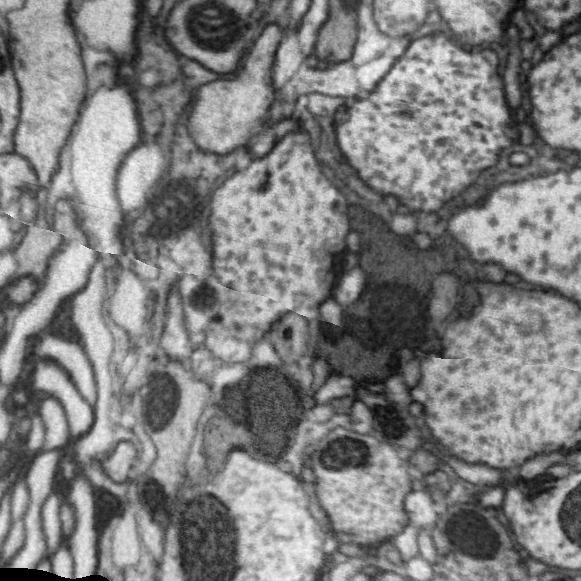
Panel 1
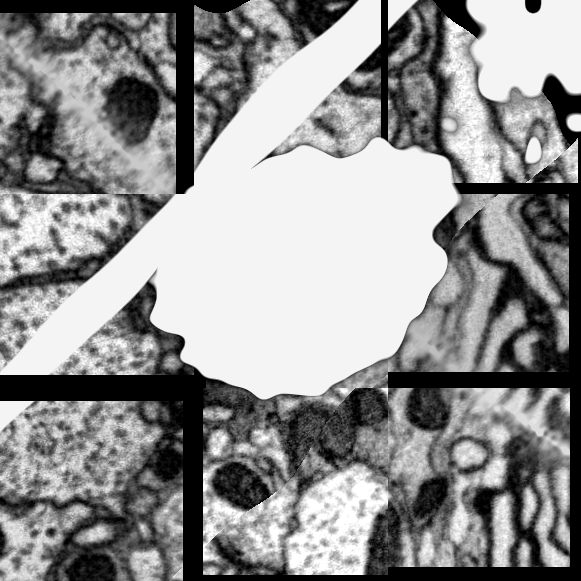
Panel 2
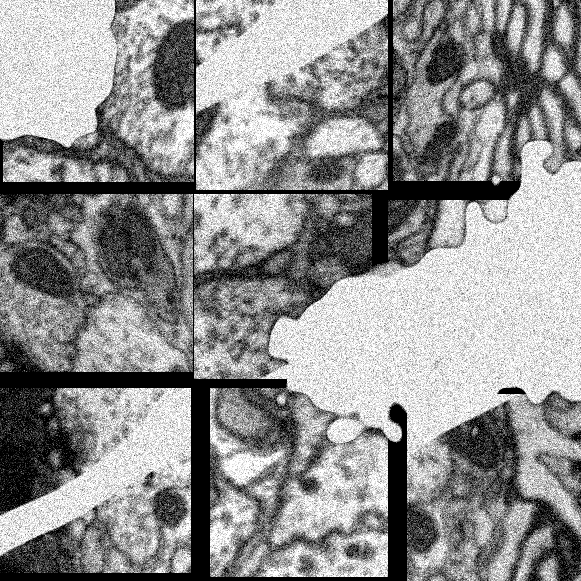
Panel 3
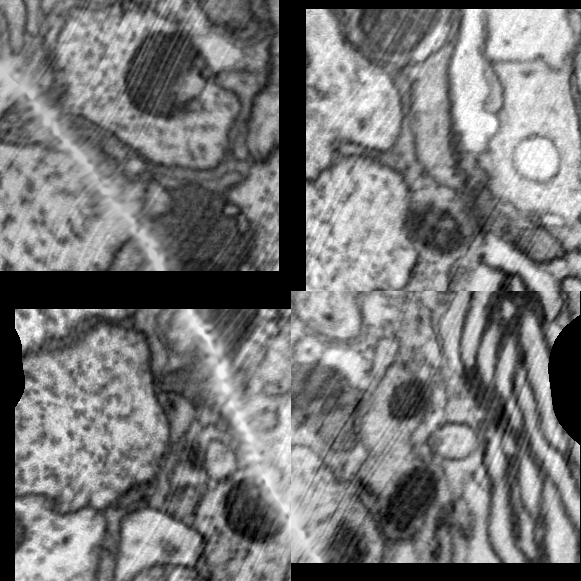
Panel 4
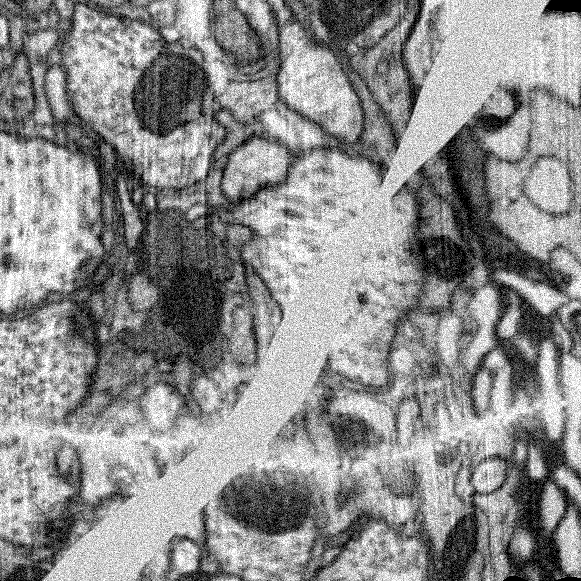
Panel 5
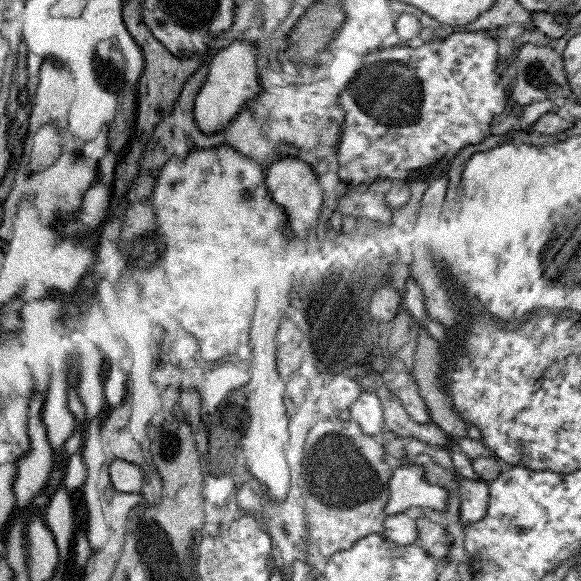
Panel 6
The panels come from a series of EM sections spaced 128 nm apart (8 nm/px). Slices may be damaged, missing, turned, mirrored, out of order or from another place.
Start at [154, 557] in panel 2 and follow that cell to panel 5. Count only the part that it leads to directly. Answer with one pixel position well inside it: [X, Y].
[187, 554]

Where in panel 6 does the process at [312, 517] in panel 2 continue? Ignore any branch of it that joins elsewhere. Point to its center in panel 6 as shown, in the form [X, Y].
[232, 574]

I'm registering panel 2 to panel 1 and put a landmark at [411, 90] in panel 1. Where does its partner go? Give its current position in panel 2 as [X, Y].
[122, 88]

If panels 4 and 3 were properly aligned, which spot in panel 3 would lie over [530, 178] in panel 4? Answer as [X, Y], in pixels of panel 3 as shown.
[560, 411]

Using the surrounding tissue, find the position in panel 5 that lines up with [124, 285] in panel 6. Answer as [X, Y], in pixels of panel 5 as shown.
[468, 295]

